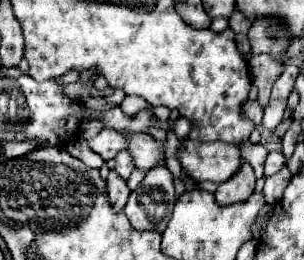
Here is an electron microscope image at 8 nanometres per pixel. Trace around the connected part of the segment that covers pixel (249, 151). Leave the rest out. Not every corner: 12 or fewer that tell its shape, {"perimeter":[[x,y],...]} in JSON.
{"perimeter":[[244,138],[238,148],[252,164],[258,178],[264,176],[268,150],[260,142]]}

